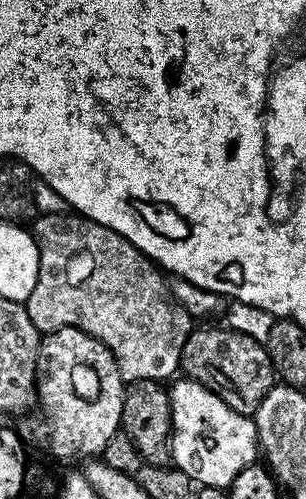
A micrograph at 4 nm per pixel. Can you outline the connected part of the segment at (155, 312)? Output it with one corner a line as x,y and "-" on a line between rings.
67,211
37,215
34,223
31,225
30,231
36,238
40,261
38,262
38,282
34,282
34,291
30,293
30,298
26,301
26,307
30,314
30,322
34,322
36,329
42,334
47,334
59,328
77,328
94,338
98,338
98,342
105,344
114,354
114,358
118,362
118,370
126,382
134,380
168,382
181,371
182,346
189,334
194,331
194,318
172,297
172,291
168,288
165,273
153,261
149,260
143,252
137,250
129,240
122,238
122,234
118,234
98,222
88,220
85,216
69,214

